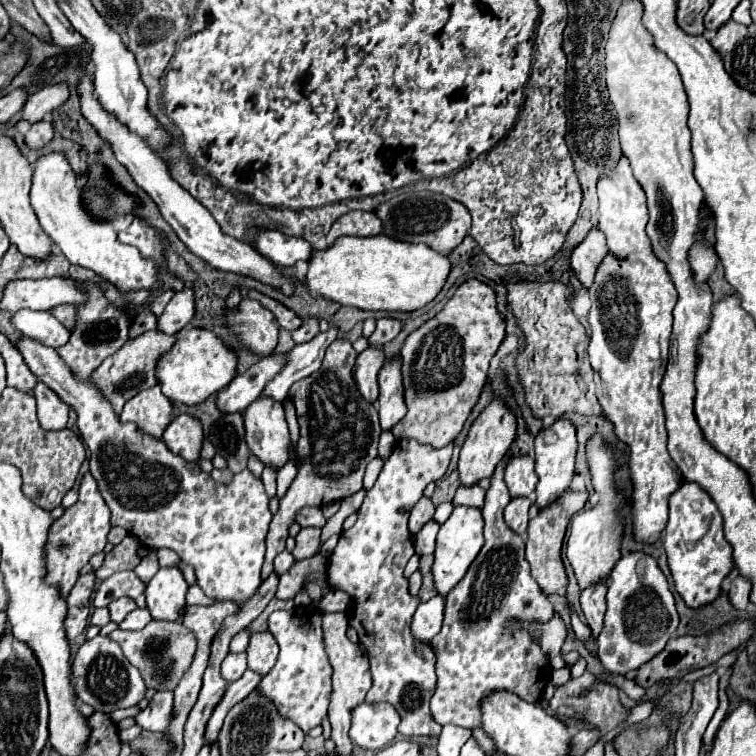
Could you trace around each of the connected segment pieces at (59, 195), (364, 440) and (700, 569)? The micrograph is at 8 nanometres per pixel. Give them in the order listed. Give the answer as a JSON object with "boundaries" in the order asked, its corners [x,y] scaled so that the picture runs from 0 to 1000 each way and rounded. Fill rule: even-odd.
{"boundaries":[[[[66,201],[53,206],[42,217],[42,228],[45,228],[42,254],[40,254],[42,275],[58,307],[69,315],[77,331],[85,333],[93,349],[119,354],[122,360],[140,368],[143,373],[151,373],[159,384],[172,384],[172,381],[209,384],[212,378],[214,384],[220,381],[230,381],[233,386],[241,384],[243,373],[238,368],[233,368],[222,357],[209,357],[206,347],[188,341],[177,325],[159,323],[146,294],[127,294],[116,286],[116,280],[108,275],[108,259],[101,243],[101,230],[82,201]]],[[[447,447],[431,463],[426,487],[384,511],[381,524],[392,534],[397,561],[397,582],[392,587],[397,619],[389,638],[370,659],[368,680],[357,690],[347,765],[354,765],[362,757],[360,743],[376,728],[381,698],[392,690],[394,675],[402,669],[429,669],[474,651],[487,611],[500,601],[497,590],[505,571],[500,542],[474,521],[466,495],[471,471],[466,452],[460,447]]],[[[905,638],[884,661],[886,688],[878,704],[878,725],[884,733],[884,749],[892,762],[897,786],[913,804],[939,799],[952,786],[958,762],[971,751],[968,722],[960,717],[955,704],[955,683],[944,669],[942,659],[921,640]]]]}

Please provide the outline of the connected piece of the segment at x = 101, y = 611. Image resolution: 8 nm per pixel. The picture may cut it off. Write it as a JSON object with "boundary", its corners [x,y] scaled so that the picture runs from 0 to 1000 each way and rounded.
{"boundary":[[[127,804],[122,817],[119,817],[119,825],[124,828],[140,828],[146,823],[146,807],[143,804]]]}

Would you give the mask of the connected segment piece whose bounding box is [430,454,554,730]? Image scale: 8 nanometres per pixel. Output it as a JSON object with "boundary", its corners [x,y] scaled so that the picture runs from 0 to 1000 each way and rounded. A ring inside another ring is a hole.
{"boundary":[[[669,601],[656,616],[648,632],[648,646],[643,648],[638,672],[643,720],[638,722],[632,738],[622,746],[616,762],[606,770],[606,775],[601,775],[598,783],[593,783],[587,828],[569,849],[577,865],[579,894],[569,939],[574,952],[585,960],[603,958],[627,966],[635,960],[635,926],[646,915],[669,910],[680,913],[680,918],[690,926],[709,931],[728,902],[730,881],[704,849],[696,836],[696,825],[701,820],[728,820],[733,804],[701,762],[701,749],[693,738],[693,714],[680,706],[664,685],[667,672],[677,661],[667,638],[667,619],[675,606],[677,603]],[[672,817],[688,817],[693,828],[672,839],[667,833]]]}

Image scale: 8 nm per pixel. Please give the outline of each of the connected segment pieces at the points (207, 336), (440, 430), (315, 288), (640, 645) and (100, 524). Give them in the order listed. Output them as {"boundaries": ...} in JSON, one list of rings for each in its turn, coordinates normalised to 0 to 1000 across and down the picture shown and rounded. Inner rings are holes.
{"boundaries":[[[[251,429],[235,437],[235,442],[230,444],[230,458],[209,476],[206,484],[209,508],[214,511],[214,519],[228,534],[265,534],[278,521],[296,516],[307,505],[307,500],[312,497],[312,471],[291,452],[291,447],[286,447],[275,437],[257,434]]],[[[630,368],[606,378],[590,405],[556,434],[550,434],[532,458],[532,497],[534,497],[534,532],[540,537],[537,550],[519,566],[519,574],[532,579],[548,579],[558,587],[585,593],[593,590],[611,569],[635,519],[646,503],[648,476],[669,444],[669,423],[656,407],[656,386]]],[[[508,310],[474,315],[452,312],[431,331],[413,331],[405,360],[410,386],[481,410],[532,410],[542,413],[563,405],[587,378],[595,344],[563,323],[526,320]]],[[[831,730],[815,743],[812,754],[807,757],[802,799],[804,799],[804,807],[799,815],[799,831],[791,839],[788,852],[791,852],[791,870],[804,889],[831,892],[833,886],[847,884],[852,876],[857,876],[881,854],[884,844],[897,831],[897,810],[892,802],[892,788],[886,783],[884,767],[870,751],[870,743],[852,730]]],[[[114,624],[108,630],[108,640],[103,648],[103,664],[85,675],[85,680],[69,690],[63,717],[61,717],[61,762],[58,770],[69,772],[79,780],[82,791],[90,791],[93,780],[98,778],[101,767],[106,765],[108,749],[116,746],[116,741],[135,730],[143,717],[146,704],[146,672],[135,661],[135,653],[130,648],[130,640],[124,638],[122,627]]]]}

